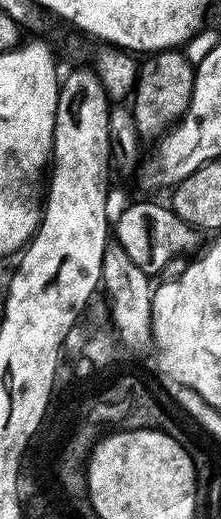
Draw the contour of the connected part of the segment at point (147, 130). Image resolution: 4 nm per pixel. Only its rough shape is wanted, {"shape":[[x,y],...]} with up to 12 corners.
{"shape":[[184,51],[140,61],[131,107],[156,141],[185,115],[195,65]]}

